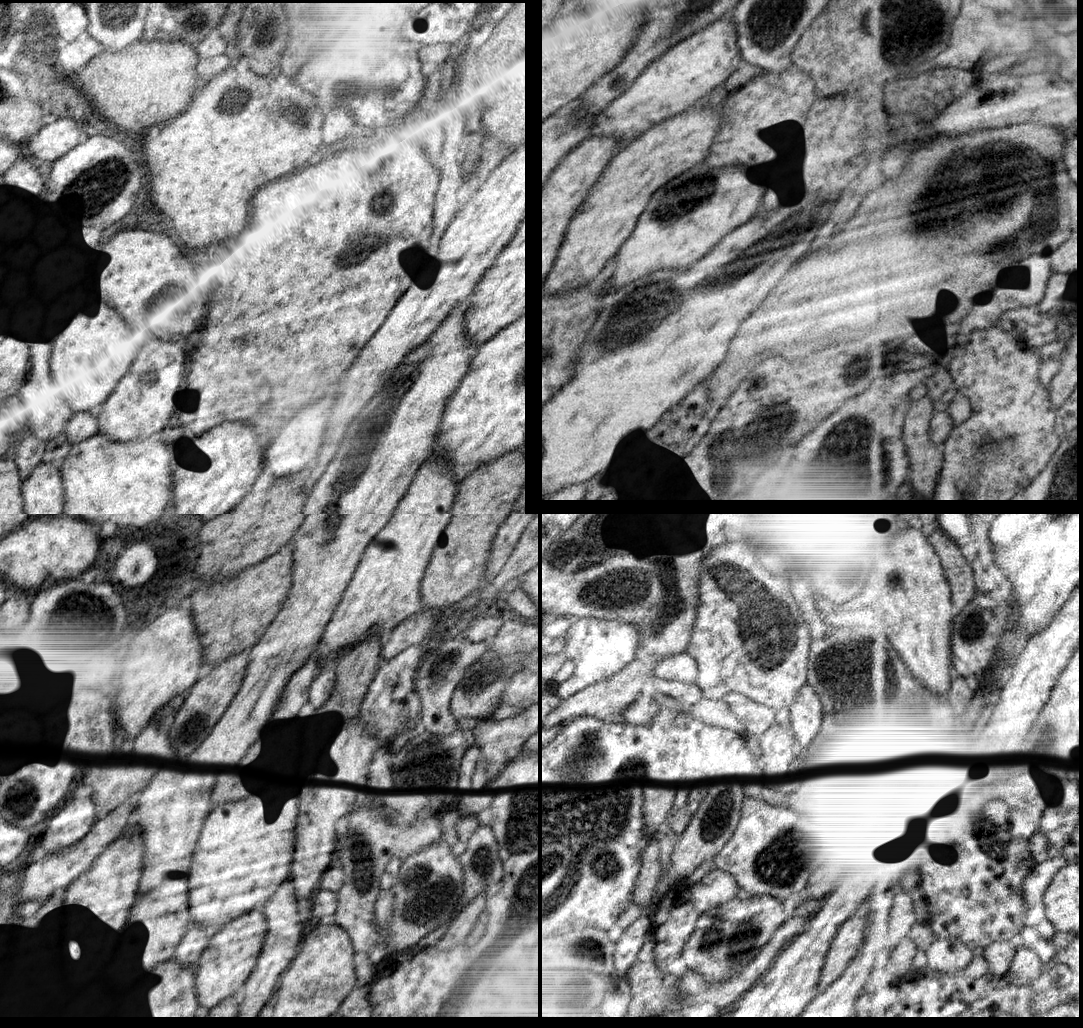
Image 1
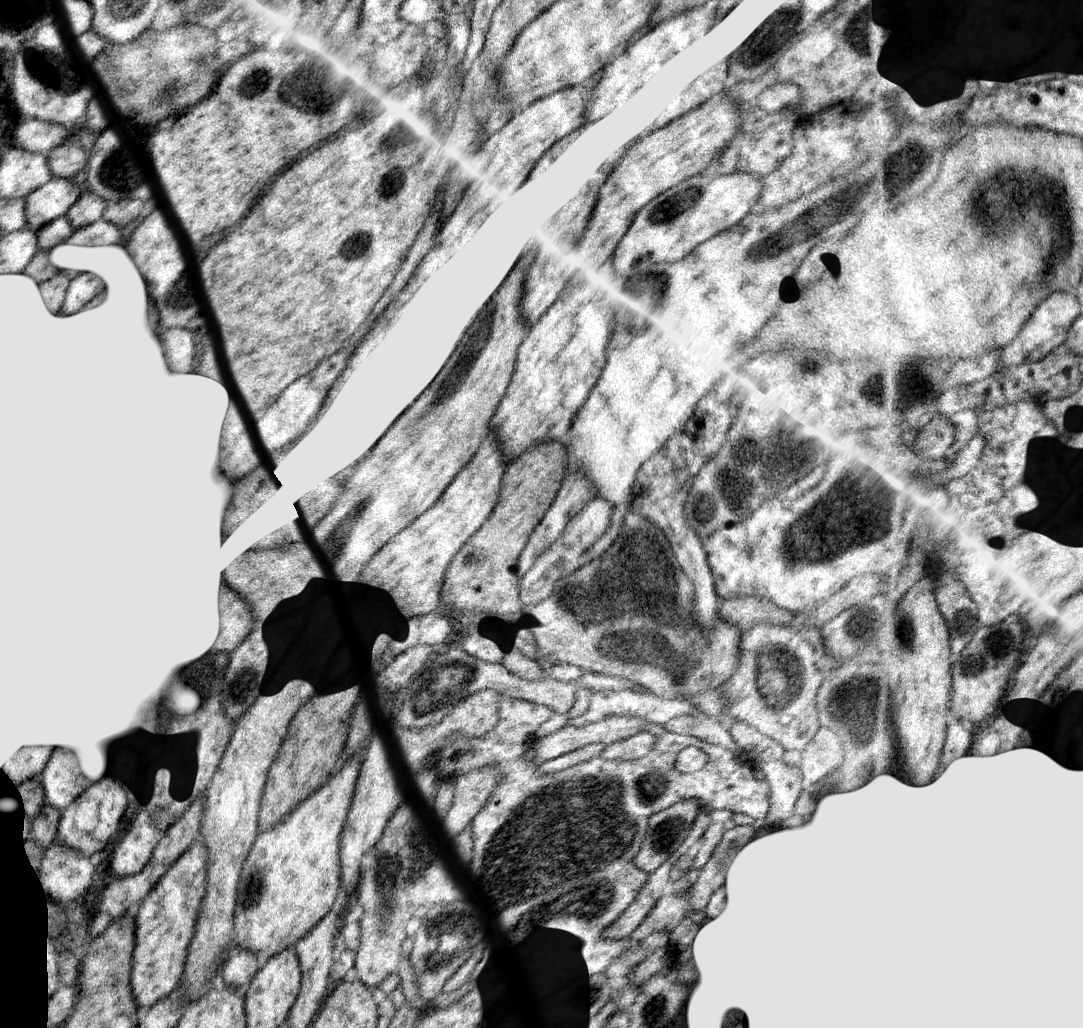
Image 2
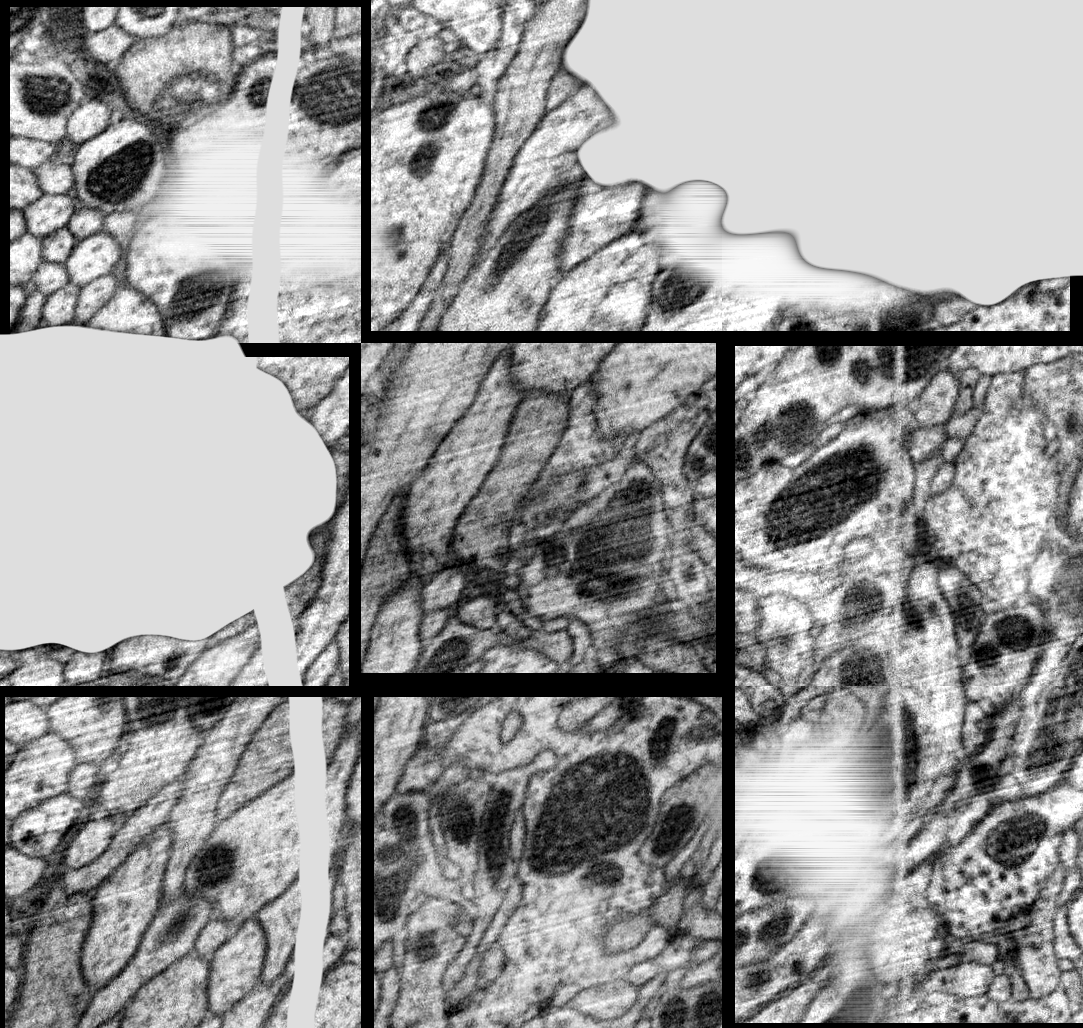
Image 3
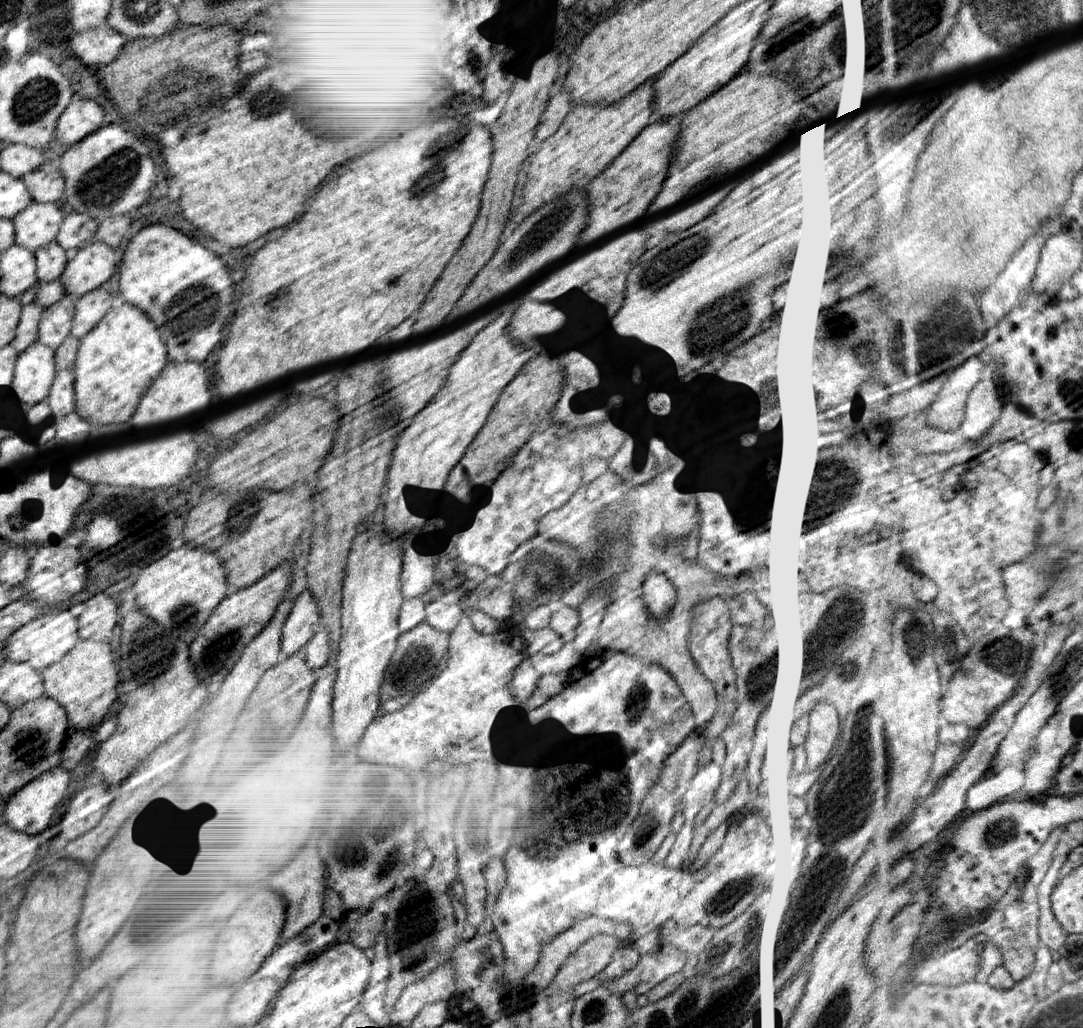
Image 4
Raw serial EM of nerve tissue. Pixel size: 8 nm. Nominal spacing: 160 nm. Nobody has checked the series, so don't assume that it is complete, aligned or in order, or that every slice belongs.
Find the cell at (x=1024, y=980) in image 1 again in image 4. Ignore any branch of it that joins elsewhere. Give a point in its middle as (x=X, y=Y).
(x=1015, y=922)

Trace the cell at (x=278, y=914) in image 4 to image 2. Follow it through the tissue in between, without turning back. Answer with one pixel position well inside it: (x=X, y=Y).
(x=268, y=1000)

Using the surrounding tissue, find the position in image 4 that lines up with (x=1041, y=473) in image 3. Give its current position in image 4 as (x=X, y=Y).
(x=1048, y=495)

